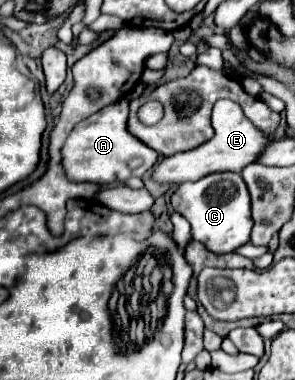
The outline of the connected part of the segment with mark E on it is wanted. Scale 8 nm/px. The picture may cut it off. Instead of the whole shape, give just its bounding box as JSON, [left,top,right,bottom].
[151,100,271,184]

